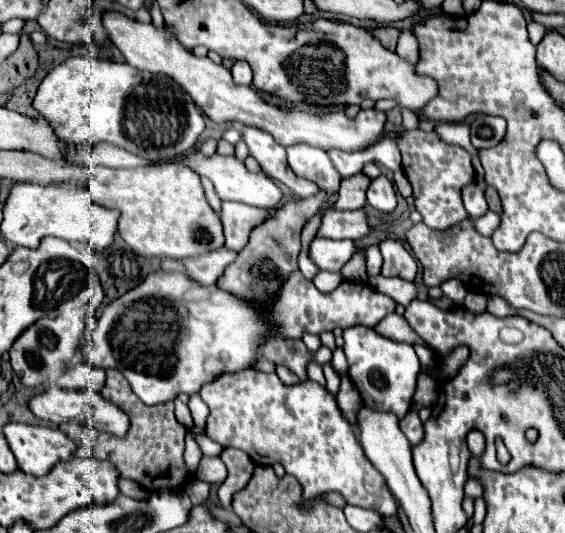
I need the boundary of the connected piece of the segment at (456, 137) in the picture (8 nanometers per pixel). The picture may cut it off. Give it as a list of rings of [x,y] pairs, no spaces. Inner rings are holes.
[[[465,122],[459,124],[437,124],[437,134],[447,140],[449,144],[457,144],[461,148],[465,148],[471,154],[477,154],[477,148],[473,148],[471,140],[469,140],[469,126]]]

